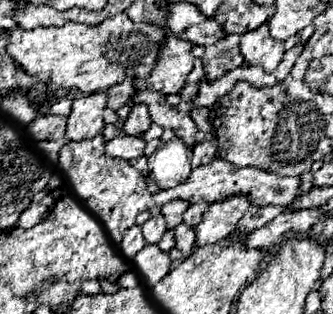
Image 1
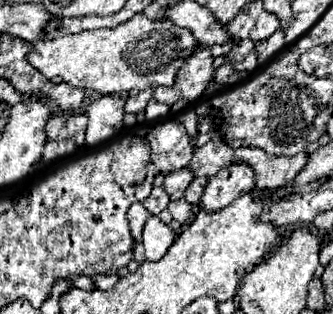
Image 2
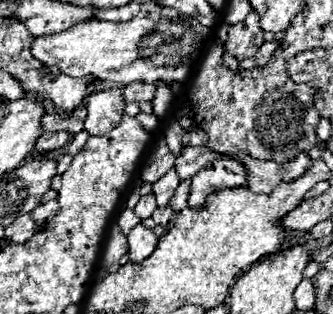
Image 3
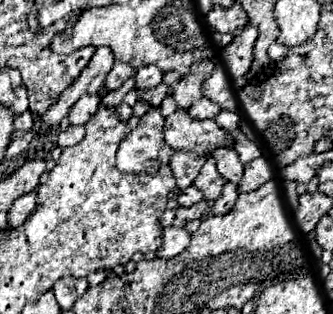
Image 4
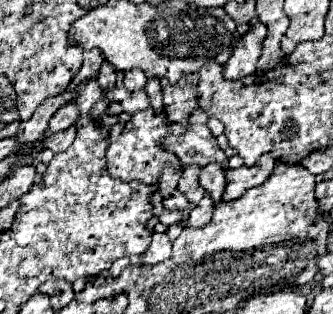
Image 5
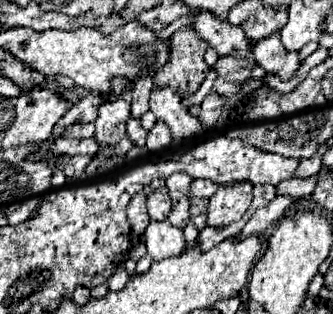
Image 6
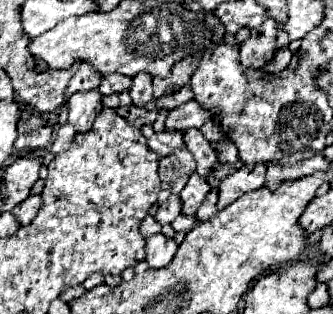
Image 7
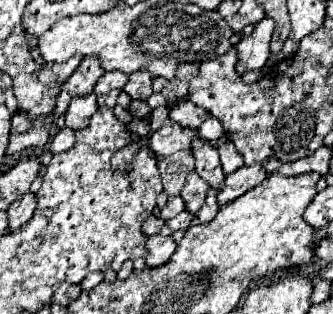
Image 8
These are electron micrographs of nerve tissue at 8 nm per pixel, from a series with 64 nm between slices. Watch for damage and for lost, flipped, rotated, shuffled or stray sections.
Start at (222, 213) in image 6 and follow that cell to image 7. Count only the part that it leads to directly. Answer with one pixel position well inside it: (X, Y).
(247, 179)

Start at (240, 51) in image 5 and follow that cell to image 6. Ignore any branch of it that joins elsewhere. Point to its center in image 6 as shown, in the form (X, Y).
(270, 55)

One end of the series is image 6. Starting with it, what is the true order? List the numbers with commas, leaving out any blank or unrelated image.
6, 1, 2, 3, 7, 8, 4, 5

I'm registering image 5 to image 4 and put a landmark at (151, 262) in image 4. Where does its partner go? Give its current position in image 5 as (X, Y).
(138, 268)

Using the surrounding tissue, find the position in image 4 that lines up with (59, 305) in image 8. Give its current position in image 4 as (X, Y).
(68, 301)

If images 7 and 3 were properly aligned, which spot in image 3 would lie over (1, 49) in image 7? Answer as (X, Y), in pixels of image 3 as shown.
(8, 52)

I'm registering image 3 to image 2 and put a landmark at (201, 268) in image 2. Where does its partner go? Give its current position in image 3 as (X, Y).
(192, 274)

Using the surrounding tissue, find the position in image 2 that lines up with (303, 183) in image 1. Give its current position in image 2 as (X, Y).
(303, 166)

